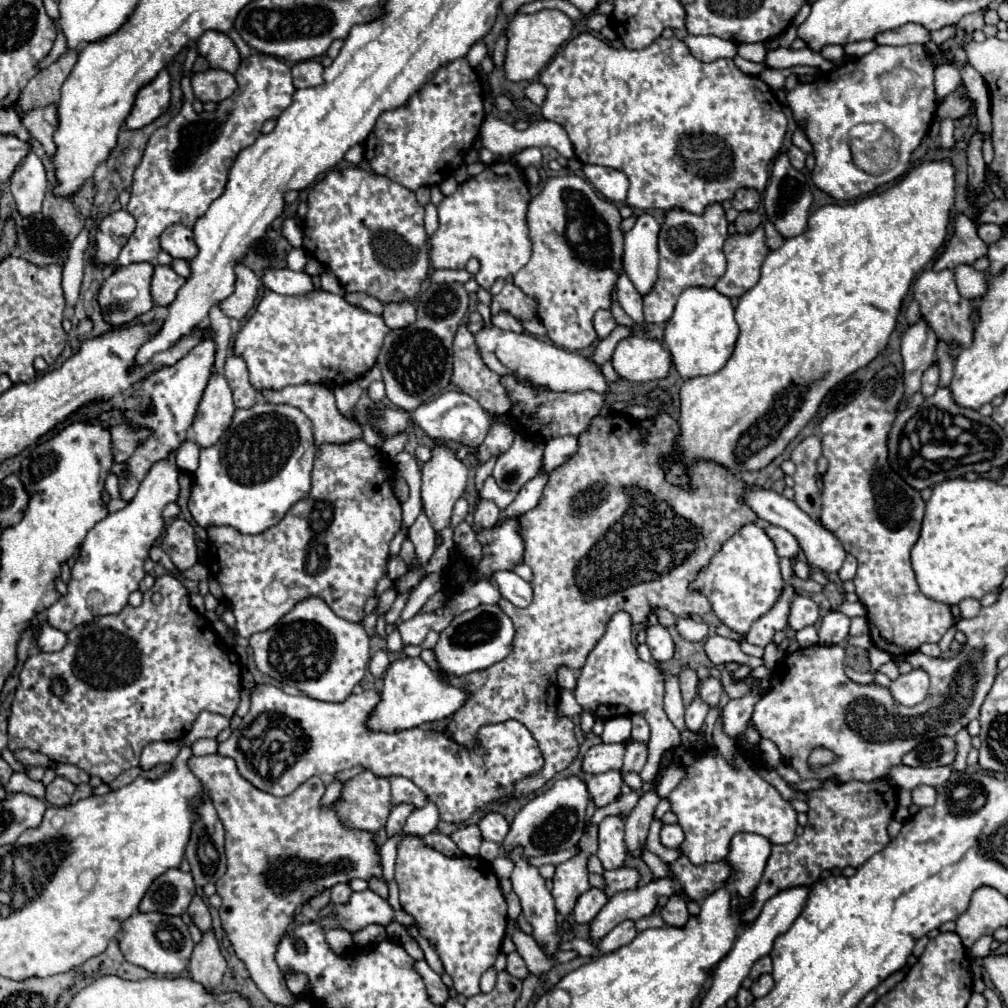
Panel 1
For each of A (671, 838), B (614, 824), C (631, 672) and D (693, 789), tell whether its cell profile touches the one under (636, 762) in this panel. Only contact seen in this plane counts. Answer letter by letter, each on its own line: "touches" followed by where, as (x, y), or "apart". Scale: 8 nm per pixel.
A: apart
B: apart
C: touches (646, 760)
D: apart

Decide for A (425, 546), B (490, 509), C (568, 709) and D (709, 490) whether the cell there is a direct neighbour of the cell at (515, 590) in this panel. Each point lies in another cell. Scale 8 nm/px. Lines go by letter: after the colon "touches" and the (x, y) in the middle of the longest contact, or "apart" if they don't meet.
A: apart
B: apart
C: apart
D: touches (516, 605)

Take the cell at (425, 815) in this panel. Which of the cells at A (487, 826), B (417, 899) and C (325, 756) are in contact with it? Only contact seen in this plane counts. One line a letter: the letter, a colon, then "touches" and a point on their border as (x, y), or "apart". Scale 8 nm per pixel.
A: apart
B: touches (414, 834)
C: touches (436, 809)

